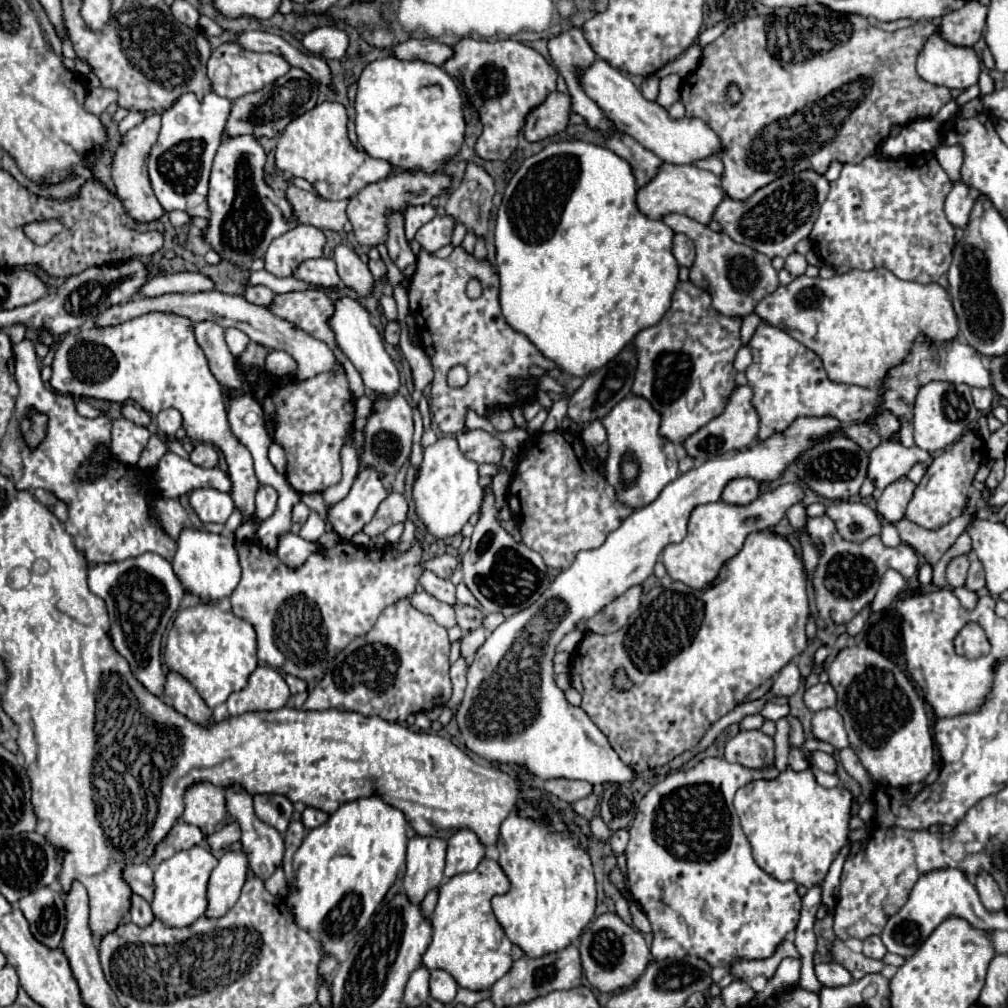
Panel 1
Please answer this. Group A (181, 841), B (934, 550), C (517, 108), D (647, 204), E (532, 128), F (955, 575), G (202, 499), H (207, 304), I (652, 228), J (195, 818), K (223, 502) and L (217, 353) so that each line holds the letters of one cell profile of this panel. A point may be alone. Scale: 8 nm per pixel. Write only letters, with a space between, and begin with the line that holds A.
A
B
C
D
E
F
G K
H
I
J
L

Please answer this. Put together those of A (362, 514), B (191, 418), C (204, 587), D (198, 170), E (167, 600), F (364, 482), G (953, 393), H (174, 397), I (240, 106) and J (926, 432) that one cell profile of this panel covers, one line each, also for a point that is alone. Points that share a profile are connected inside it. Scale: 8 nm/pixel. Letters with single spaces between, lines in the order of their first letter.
A F
B H
C
D
E
G J
I

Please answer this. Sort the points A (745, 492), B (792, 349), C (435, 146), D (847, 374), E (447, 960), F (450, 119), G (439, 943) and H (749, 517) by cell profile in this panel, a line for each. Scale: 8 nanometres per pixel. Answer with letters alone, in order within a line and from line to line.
A
B
C F
D
E G
H

